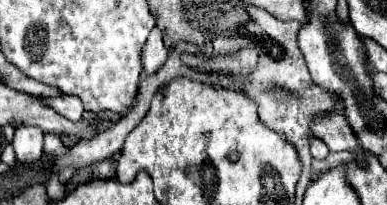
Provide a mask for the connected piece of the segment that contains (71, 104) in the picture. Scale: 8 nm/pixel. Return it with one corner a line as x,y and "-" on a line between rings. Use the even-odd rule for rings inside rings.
60,95
60,97
54,97
54,99
42,99
42,103
54,107
60,115
66,115
66,119
70,119
70,121
78,121
84,115
82,101
78,97
72,97
72,95

